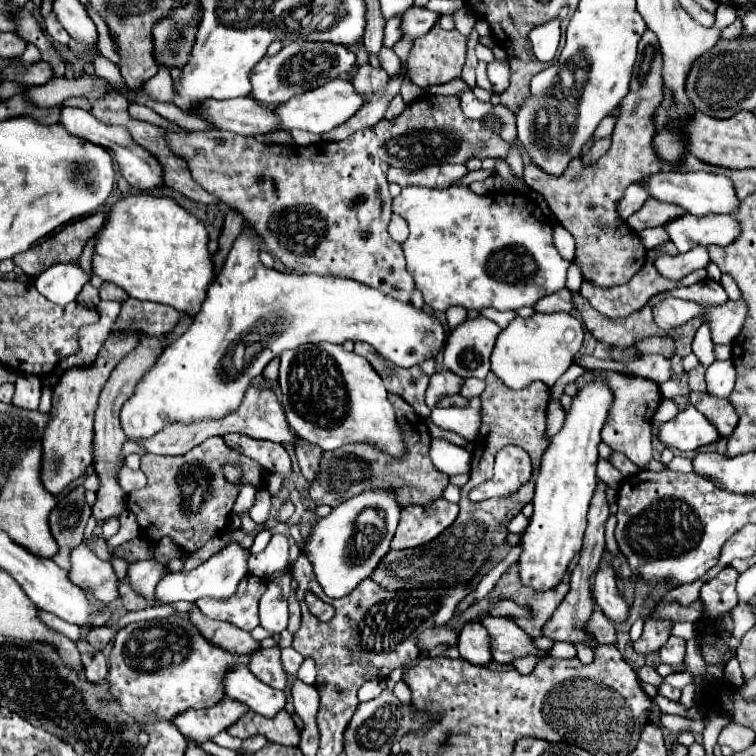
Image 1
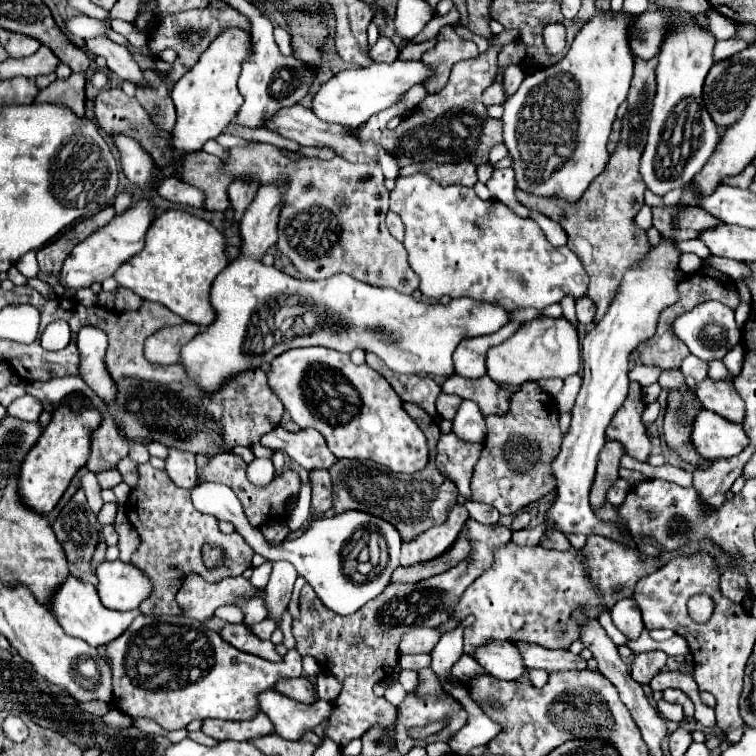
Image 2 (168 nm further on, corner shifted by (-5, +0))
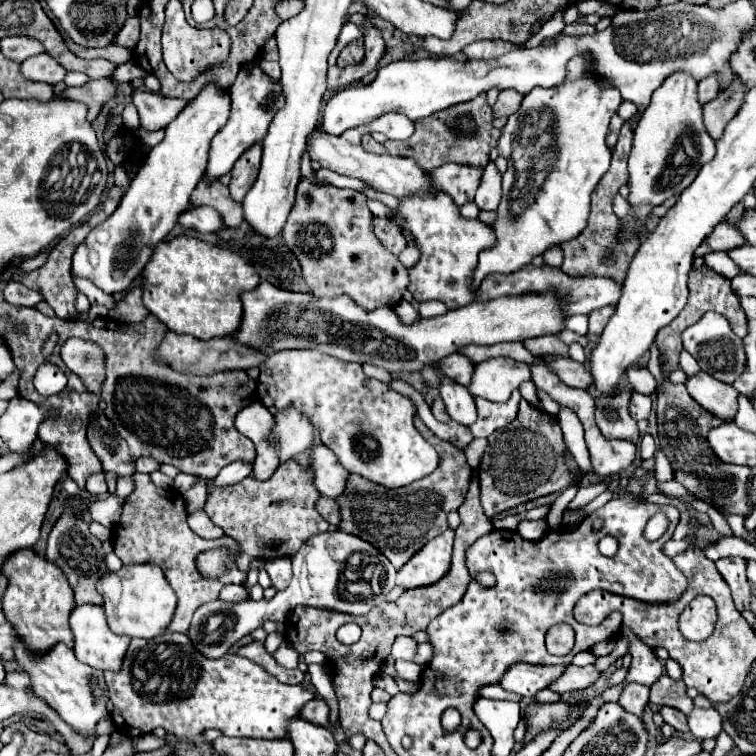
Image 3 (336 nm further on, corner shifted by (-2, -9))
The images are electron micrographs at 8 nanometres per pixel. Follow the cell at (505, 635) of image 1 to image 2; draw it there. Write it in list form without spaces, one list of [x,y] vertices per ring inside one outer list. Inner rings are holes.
[[[515,644],[515,646],[519,648],[519,654],[523,656],[525,668],[541,668],[545,672],[587,668],[587,662],[581,656],[575,656],[567,650],[539,648],[537,644]]]

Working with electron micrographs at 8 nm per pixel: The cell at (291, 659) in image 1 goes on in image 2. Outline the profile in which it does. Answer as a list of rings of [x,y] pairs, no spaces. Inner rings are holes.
[[[139,616],[131,622],[131,628],[107,646],[107,654],[113,662],[113,702],[129,716],[153,718],[165,730],[185,728],[191,720],[221,718],[221,720],[247,720],[257,710],[257,694],[273,688],[281,678],[301,676],[301,656],[297,650],[289,650],[279,664],[263,660],[259,656],[241,652],[227,644],[215,630],[207,628],[199,620],[185,616]]]

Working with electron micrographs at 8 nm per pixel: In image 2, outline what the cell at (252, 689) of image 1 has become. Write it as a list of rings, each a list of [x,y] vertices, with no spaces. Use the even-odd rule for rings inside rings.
[[[277,690],[263,692],[263,696],[259,696],[259,708],[275,724],[275,732],[287,740],[297,740],[303,732],[325,722],[331,712],[331,704],[325,700],[317,700],[315,704],[299,704]]]

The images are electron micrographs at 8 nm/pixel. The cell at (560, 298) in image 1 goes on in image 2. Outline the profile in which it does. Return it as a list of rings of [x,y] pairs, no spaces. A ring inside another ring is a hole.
[[[581,296],[581,298],[575,302],[575,308],[577,308],[577,320],[579,320],[581,324],[593,322],[595,306],[593,306],[593,302],[591,302],[587,296]]]

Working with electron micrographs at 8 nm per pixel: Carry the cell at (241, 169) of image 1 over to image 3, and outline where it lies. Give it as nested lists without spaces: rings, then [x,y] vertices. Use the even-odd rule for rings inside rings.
[[[302,179],[296,191],[296,203],[288,215],[282,237],[302,265],[302,275],[314,297],[340,297],[348,295],[364,309],[394,307],[400,303],[408,287],[408,271],[400,265],[398,257],[382,247],[372,229],[372,213],[366,205],[366,195],[354,189],[338,189],[334,185],[316,187]]]

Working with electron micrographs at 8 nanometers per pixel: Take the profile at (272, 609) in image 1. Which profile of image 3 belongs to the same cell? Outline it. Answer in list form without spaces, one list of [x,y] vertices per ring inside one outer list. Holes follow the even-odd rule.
[[[274,559],[274,561],[268,561],[264,569],[268,571],[274,589],[284,589],[284,587],[288,587],[288,581],[292,579],[290,559]]]

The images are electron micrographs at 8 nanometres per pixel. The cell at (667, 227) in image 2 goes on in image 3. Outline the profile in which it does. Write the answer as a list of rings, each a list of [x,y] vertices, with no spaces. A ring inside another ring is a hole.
[[[722,221],[716,225],[716,229],[712,231],[710,237],[706,237],[702,241],[702,245],[696,249],[696,257],[704,257],[708,253],[714,251],[728,251],[728,249],[738,249],[740,245],[744,245],[744,235],[740,231],[734,229],[734,225]]]

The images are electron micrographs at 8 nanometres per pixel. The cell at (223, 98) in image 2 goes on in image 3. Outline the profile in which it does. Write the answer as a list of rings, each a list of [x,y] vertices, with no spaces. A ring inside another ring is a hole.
[[[206,85],[202,93],[168,125],[164,139],[152,147],[130,181],[118,209],[94,227],[72,257],[72,273],[90,279],[104,293],[124,293],[144,271],[156,245],[174,229],[178,215],[190,209],[190,193],[206,171],[212,137],[230,117],[230,97],[216,85]],[[126,255],[128,259],[122,259]]]

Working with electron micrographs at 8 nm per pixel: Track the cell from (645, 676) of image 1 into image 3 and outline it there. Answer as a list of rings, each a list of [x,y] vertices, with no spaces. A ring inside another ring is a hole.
[[[662,675],[650,689],[650,703],[652,705],[668,705],[676,707],[682,713],[692,711],[692,699],[686,695],[686,685],[682,681],[674,681],[668,675]]]

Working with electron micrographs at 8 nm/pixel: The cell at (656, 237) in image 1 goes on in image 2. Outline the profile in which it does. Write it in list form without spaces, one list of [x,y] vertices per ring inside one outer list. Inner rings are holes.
[[[683,240],[683,242],[675,242],[675,248],[679,252],[695,252],[699,258],[707,258],[711,252],[709,248],[701,242],[701,240]]]

